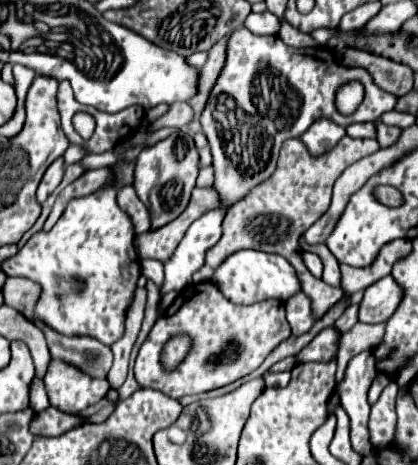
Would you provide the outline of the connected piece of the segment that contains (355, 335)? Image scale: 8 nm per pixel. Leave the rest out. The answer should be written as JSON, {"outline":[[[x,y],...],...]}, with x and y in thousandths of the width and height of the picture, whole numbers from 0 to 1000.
{"outline":[[[854,692],[852,701],[842,701],[842,710],[823,714],[823,723],[813,727],[813,753],[806,759],[804,832],[794,849],[809,849],[806,830],[823,813],[833,774],[871,753],[895,753],[900,735],[909,735],[909,727],[919,727],[921,705],[921,692],[907,697]]]}

